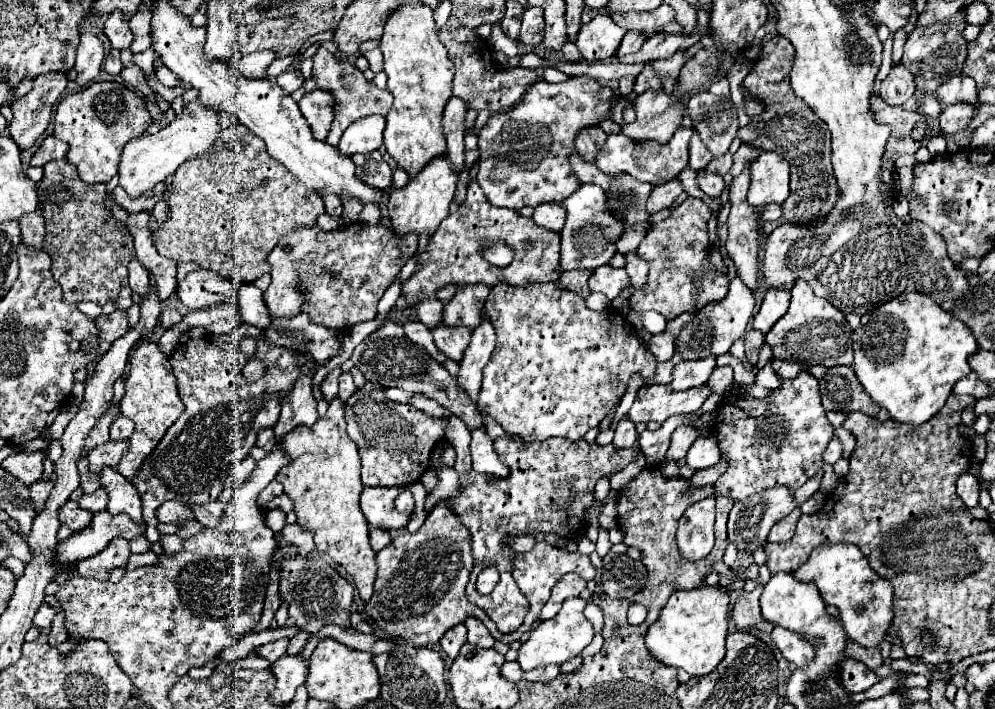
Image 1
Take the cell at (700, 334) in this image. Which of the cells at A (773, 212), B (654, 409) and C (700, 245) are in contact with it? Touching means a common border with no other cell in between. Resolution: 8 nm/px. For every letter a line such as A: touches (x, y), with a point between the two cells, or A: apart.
A: apart
B: apart
C: touches (715, 300)

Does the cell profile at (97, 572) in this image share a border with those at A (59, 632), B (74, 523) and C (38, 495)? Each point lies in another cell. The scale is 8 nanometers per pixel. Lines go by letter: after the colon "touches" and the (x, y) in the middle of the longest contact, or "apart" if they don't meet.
A: apart
B: apart
C: apart

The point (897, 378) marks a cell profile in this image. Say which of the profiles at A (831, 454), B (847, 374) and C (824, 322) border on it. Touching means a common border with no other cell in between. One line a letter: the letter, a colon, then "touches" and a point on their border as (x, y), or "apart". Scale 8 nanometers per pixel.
A: apart
B: touches (864, 388)
C: touches (852, 347)

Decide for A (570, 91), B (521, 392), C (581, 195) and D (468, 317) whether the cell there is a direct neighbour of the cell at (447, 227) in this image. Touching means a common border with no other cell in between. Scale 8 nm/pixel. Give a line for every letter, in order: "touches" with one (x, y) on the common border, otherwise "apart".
A: touches (488, 200)
B: touches (522, 284)
C: touches (559, 252)
D: touches (476, 283)

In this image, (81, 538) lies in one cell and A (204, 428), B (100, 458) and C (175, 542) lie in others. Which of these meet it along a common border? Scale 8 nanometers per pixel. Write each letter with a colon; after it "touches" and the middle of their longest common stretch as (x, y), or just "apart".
A: touches (146, 526)
B: apart
C: apart

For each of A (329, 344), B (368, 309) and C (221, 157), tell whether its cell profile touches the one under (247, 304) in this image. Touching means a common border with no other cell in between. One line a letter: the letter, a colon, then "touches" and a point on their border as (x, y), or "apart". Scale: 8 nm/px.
A: touches (269, 325)
B: touches (263, 299)
C: touches (245, 282)

